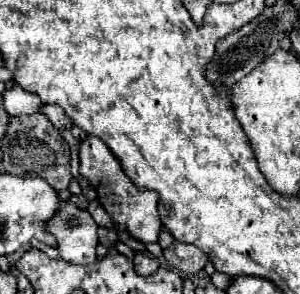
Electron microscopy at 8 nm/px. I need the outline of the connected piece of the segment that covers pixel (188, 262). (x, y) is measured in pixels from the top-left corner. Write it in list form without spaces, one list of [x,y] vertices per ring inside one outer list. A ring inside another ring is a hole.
[[[173,242],[173,246],[163,250],[163,256],[169,264],[173,264],[177,270],[185,274],[195,274],[203,270],[207,262],[207,256],[197,246],[185,244],[185,242]]]

